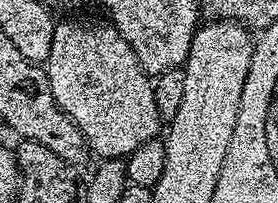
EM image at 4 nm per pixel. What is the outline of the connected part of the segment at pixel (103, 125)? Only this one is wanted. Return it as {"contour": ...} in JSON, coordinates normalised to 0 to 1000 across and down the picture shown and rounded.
{"contour":[[[194,108],[183,241],[155,335],[205,527],[281,626],[317,739],[363,783],[450,783],[493,724],[568,680],[558,635],[572,571],[550,517],[547,404],[529,399],[518,340],[496,330],[471,222],[417,133],[378,113]]]}

